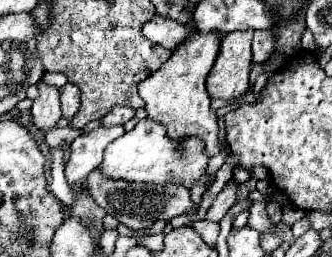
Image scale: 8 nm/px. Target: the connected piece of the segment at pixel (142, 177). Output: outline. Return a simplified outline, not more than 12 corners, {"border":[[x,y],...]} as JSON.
{"border":[[152,119],[106,147],[110,179],[212,181],[204,141],[174,141]]}

